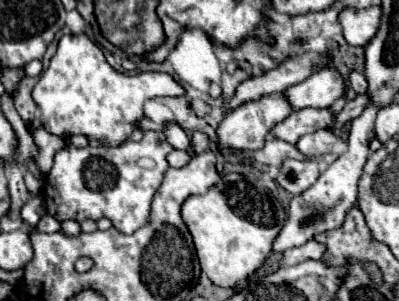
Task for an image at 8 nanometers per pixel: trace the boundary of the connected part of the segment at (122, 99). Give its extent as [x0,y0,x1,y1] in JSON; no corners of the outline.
[32,34,184,146]

